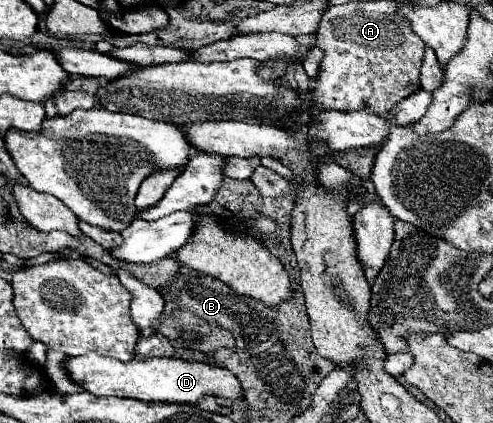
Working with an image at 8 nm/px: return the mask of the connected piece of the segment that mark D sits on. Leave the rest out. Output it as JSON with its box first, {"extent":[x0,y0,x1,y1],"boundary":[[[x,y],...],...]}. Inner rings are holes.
{"extent":[66,353,244,403],"boundary":[[[86,353],[80,357],[68,357],[66,371],[72,381],[98,397],[130,397],[160,403],[198,403],[204,397],[214,395],[230,401],[244,401],[244,393],[236,375],[226,371],[226,367],[216,367],[212,363],[184,361],[174,357],[146,357],[122,363],[114,357]]]}

